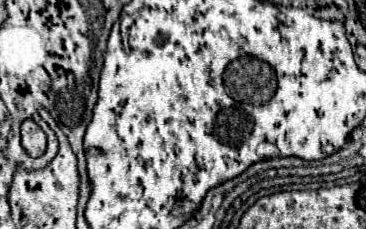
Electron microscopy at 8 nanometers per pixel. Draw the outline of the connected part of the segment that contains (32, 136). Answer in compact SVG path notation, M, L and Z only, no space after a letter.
M23 120L20 132L23 148L27 150L27 154L39 158L45 152L45 148L47 148L47 136L45 136L45 132L33 120Z

